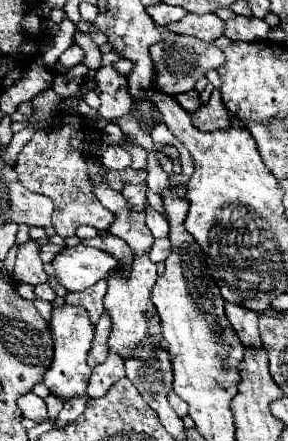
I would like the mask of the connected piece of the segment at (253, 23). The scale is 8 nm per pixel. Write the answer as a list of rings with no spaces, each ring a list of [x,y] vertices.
[[[236,16],[236,18],[224,22],[224,36],[234,42],[238,42],[238,40],[244,40],[244,42],[266,40],[268,32],[270,32],[270,26],[256,16],[250,16],[250,18]]]

